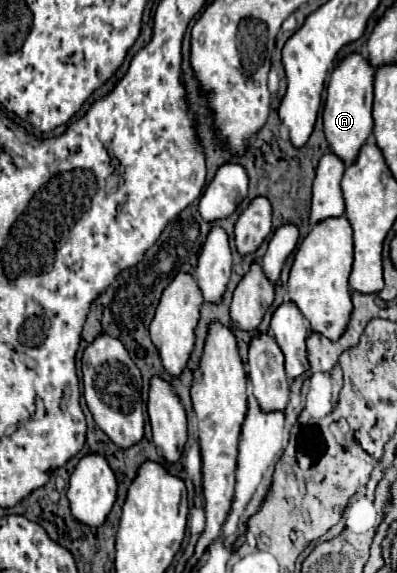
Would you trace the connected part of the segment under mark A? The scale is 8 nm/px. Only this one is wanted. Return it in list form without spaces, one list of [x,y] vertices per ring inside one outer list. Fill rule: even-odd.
[[[358,53],[348,55],[330,75],[328,97],[324,107],[324,135],[330,151],[338,155],[344,165],[354,165],[360,147],[372,133],[372,83],[376,69]]]

